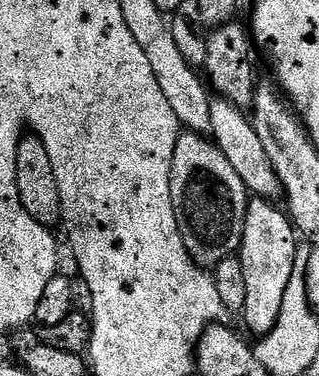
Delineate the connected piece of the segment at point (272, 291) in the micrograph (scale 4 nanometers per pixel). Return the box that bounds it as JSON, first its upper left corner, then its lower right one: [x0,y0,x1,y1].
[240,198,300,336]

